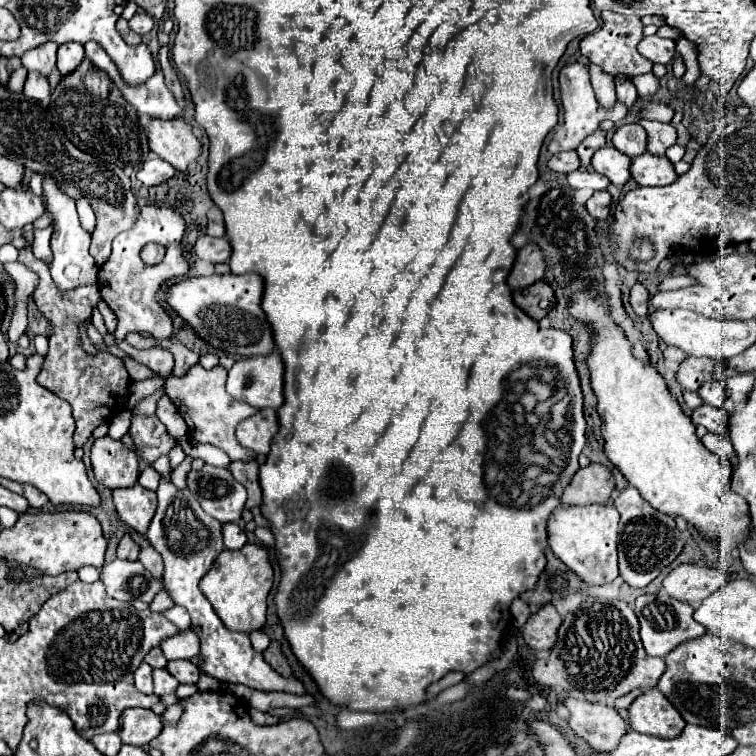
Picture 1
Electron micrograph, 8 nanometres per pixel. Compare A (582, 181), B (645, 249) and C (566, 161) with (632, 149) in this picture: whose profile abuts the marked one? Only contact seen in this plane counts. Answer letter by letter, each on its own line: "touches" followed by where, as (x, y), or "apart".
A: apart
B: apart
C: apart

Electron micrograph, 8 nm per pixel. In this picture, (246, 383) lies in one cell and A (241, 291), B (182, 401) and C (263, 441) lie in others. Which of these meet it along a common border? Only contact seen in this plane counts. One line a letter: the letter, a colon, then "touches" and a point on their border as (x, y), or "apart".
A: touches (255, 355)
B: touches (233, 397)
C: touches (267, 407)

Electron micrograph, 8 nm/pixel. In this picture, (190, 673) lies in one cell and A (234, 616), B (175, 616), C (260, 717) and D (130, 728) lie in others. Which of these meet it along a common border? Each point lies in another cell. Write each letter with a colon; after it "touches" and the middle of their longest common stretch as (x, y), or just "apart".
A: apart
B: apart
C: apart
D: apart

